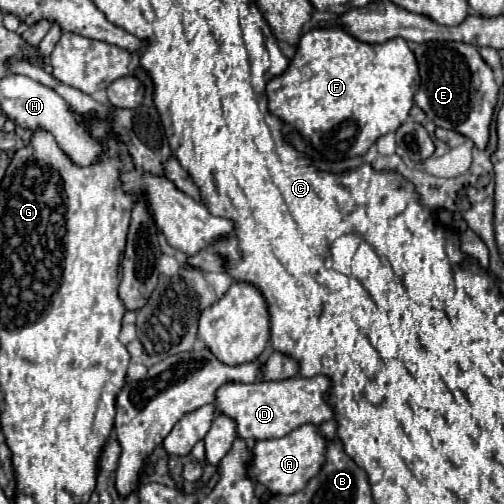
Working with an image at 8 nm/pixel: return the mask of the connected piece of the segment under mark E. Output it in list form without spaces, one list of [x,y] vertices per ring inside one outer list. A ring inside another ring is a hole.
[[[429,41],[415,43],[411,49],[415,53],[421,77],[421,85],[415,93],[415,105],[419,105],[427,119],[437,127],[463,133],[475,143],[475,147],[485,149],[499,85],[495,81],[493,69],[483,61],[477,47],[457,41]]]

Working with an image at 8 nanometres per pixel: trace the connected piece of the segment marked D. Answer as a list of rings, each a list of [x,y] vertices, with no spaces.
[[[315,375],[311,379],[307,377],[291,377],[283,381],[257,381],[257,383],[227,383],[219,387],[217,391],[217,409],[221,413],[227,413],[229,417],[235,417],[237,421],[237,435],[245,441],[259,441],[259,439],[271,439],[271,437],[283,437],[289,431],[305,425],[315,423],[321,425],[329,419],[333,419],[333,407],[325,401],[325,395],[331,387],[331,379],[325,375]]]

